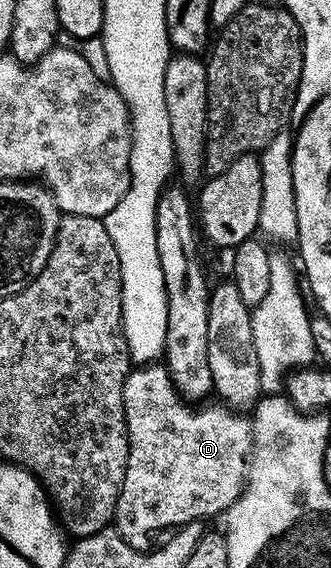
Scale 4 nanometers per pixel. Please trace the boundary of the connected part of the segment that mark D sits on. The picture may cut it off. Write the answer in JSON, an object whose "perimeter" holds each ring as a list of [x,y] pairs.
{"perimeter":[[[142,363],[131,368],[130,374],[127,375],[124,383],[124,411],[126,412],[126,429],[130,440],[130,454],[128,455],[128,467],[124,475],[122,490],[118,496],[118,502],[114,508],[114,520],[112,522],[113,528],[117,529],[124,539],[124,543],[128,543],[128,547],[143,551],[149,550],[152,545],[150,540],[153,539],[154,533],[160,532],[161,529],[173,531],[187,525],[189,521],[202,521],[207,519],[206,517],[216,516],[217,513],[218,516],[225,514],[230,505],[236,503],[236,499],[242,493],[242,489],[246,485],[246,474],[250,464],[250,450],[254,448],[254,426],[249,416],[243,415],[222,403],[217,403],[218,405],[210,404],[202,403],[195,407],[193,404],[187,403],[176,391],[165,364]]]}

